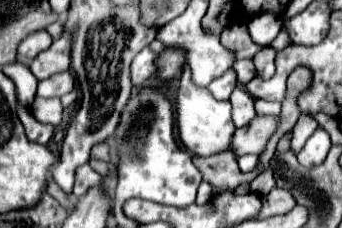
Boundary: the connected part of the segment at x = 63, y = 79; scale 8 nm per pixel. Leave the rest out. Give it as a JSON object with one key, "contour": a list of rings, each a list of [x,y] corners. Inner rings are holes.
{"contour":[[[56,73],[54,77],[48,77],[38,83],[36,97],[62,97],[64,93],[74,89],[74,73]]]}

